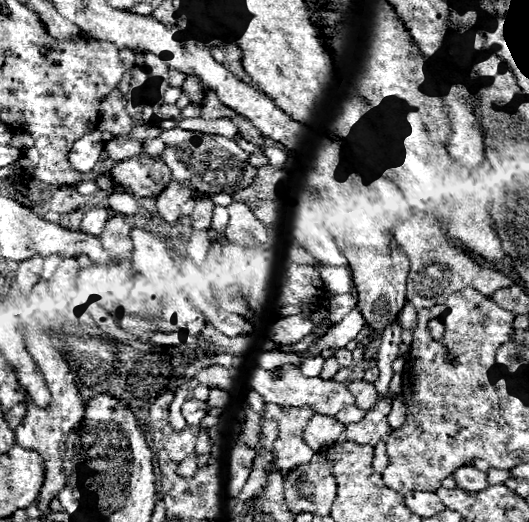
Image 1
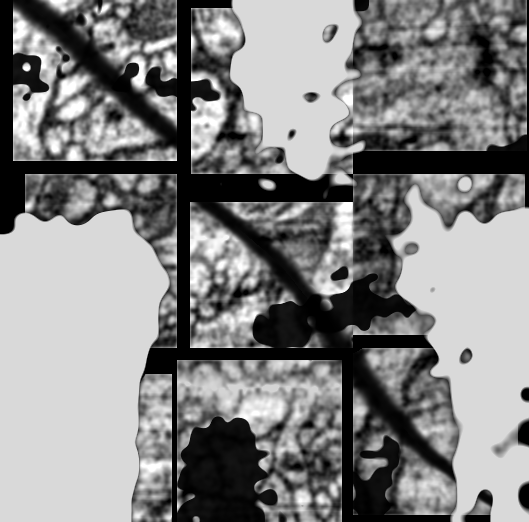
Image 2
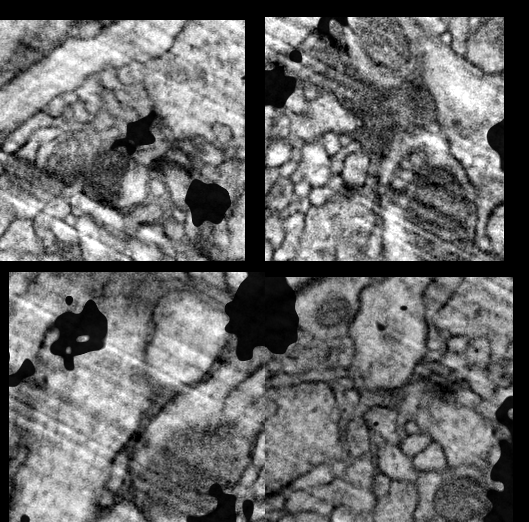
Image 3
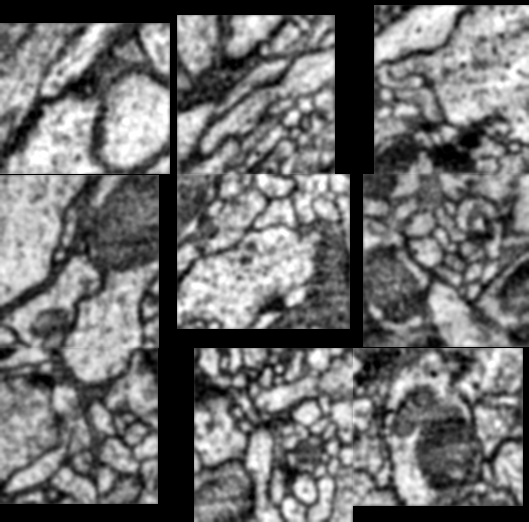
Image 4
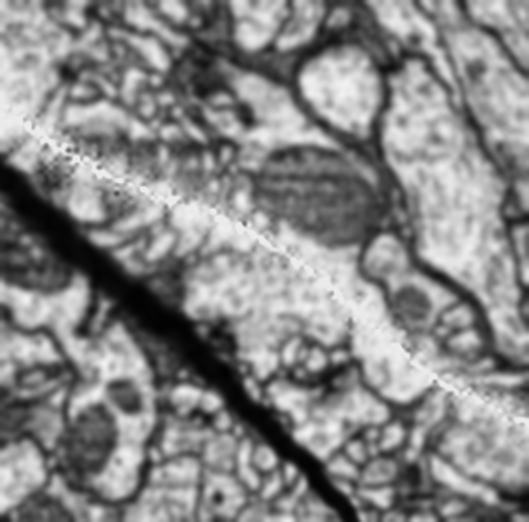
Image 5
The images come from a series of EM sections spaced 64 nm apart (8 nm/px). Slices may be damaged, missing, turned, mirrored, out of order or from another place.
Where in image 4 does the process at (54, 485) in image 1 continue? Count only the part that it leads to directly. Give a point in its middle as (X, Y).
(500, 363)

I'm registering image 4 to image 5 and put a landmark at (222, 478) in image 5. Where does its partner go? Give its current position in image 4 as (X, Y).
(346, 507)

